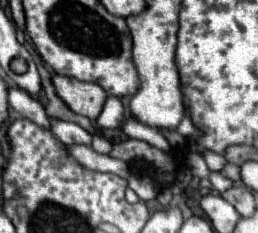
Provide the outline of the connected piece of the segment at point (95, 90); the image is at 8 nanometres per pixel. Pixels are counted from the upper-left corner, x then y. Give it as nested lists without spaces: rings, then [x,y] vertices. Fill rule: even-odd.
[[[52,75],[52,85],[60,99],[74,111],[90,121],[96,121],[96,117],[102,111],[102,105],[106,101],[106,91],[96,83],[84,83],[72,77]]]

